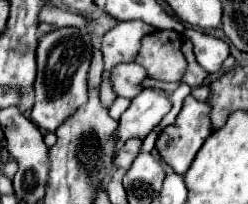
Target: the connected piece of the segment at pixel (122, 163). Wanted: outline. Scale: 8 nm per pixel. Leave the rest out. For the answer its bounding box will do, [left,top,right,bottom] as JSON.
[115,137,143,167]

